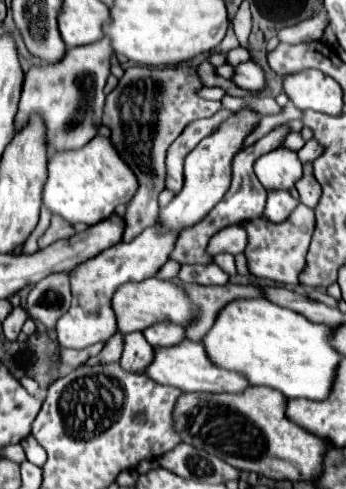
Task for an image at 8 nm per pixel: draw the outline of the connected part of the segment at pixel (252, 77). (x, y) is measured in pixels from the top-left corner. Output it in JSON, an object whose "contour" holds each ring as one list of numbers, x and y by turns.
{"contour":[[244,62,236,66,234,78,232,78,240,88,262,92,266,88,266,72,256,64,256,62]]}

